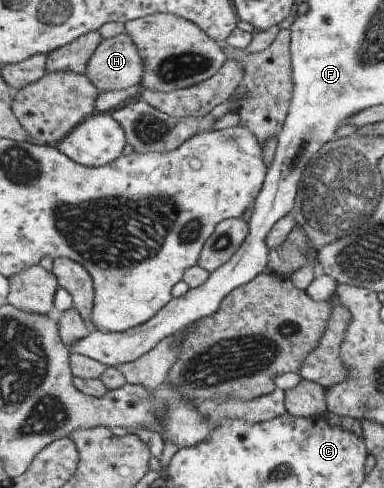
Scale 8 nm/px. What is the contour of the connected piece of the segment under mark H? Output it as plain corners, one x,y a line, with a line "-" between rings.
130,34
108,37
93,53
87,67
87,76
100,92
126,91
140,84
144,61

